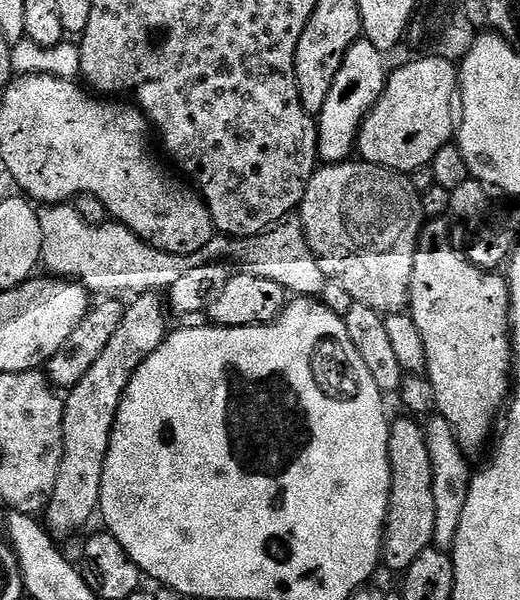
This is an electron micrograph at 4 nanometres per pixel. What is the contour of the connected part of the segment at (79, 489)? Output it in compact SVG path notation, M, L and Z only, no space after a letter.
M161 293L140 294L133 300L134 303L126 306L120 329L112 335L104 353L88 368L80 384L69 387L64 398L64 456L60 460L56 488L44 511L45 525L58 540L76 533L93 514L95 517L99 509L102 469L120 400L136 368L160 348L168 333L168 306Z

